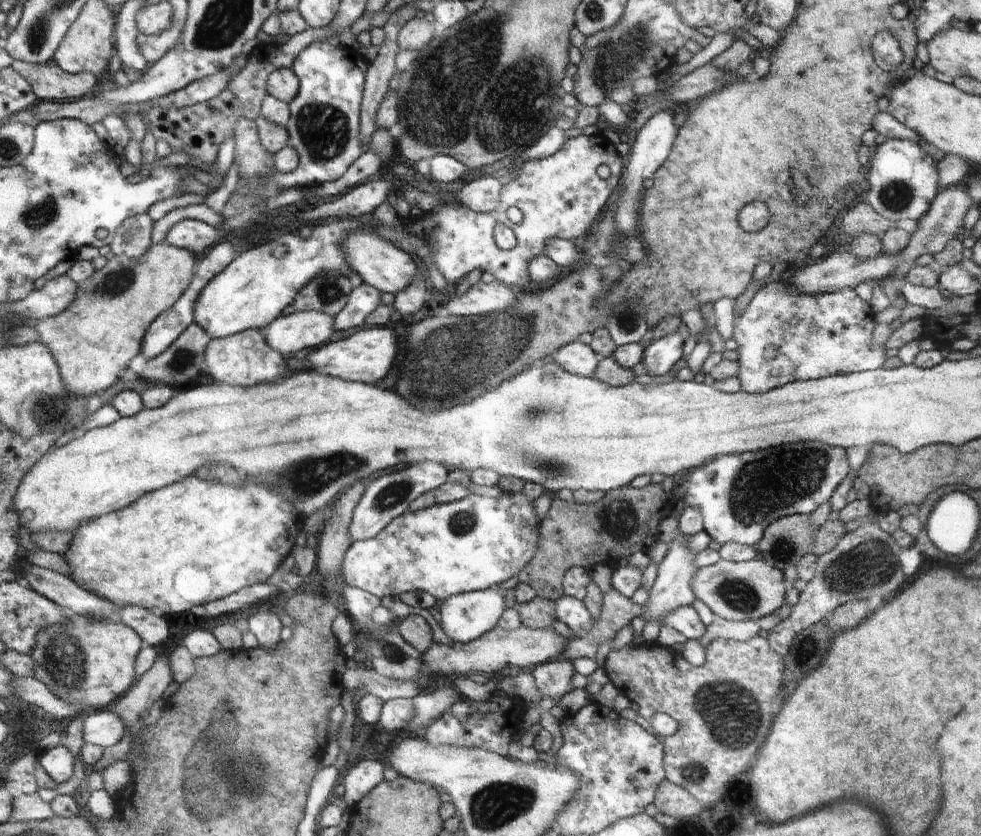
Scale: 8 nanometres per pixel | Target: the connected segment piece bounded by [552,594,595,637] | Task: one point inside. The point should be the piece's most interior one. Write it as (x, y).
(572, 611)

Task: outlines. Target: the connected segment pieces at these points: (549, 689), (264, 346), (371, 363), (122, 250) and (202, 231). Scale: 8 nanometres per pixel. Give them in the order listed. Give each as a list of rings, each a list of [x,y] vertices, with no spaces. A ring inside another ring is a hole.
[[[565,658],[539,664],[532,674],[538,690],[559,702],[574,690],[571,678],[575,672],[572,661]]]
[[[246,329],[221,339],[211,338],[205,350],[205,363],[208,366],[207,374],[216,382],[244,388],[282,380],[280,376],[286,368],[280,352],[266,342],[265,335],[258,329]]]
[[[364,328],[364,330],[358,330],[356,334],[348,336],[346,340],[324,344],[322,348],[314,350],[308,360],[310,360],[316,373],[346,381],[374,385],[376,380],[382,380],[386,376],[386,372],[392,366],[394,356],[396,356],[396,338],[394,338],[392,330],[388,330],[388,328]]]
[[[148,213],[126,219],[117,229],[109,244],[115,255],[124,255],[130,258],[142,256],[151,245],[153,221]]]
[[[192,219],[172,223],[170,230],[164,237],[164,243],[191,250],[199,255],[205,254],[218,242],[219,234],[215,227]]]

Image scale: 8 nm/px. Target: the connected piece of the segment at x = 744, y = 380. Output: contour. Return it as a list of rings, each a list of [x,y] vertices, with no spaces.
[[[795,267],[787,268],[779,280],[766,283],[756,292],[746,310],[735,317],[733,339],[738,343],[741,390],[747,393],[765,393],[794,381],[809,381],[832,375],[845,375],[882,367],[886,362],[886,347],[873,341],[875,312],[870,304],[858,297],[852,289],[830,291],[824,294],[801,293],[789,283]]]

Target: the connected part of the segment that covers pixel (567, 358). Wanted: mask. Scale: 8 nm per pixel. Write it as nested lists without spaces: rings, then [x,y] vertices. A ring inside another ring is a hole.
[[[579,340],[561,346],[551,358],[570,374],[581,377],[591,377],[602,359],[593,347]]]

